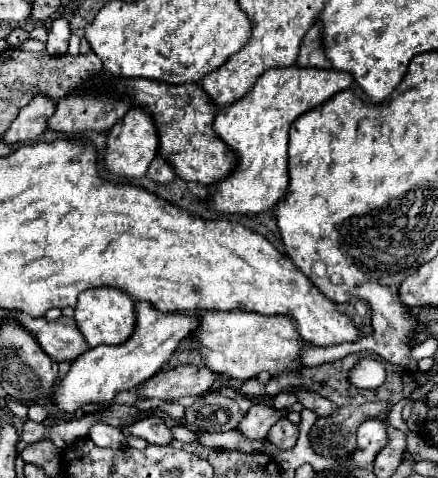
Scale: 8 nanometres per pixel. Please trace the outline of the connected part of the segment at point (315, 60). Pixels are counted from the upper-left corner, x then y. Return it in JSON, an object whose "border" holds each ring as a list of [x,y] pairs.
{"border":[[[316,21],[316,25],[304,35],[296,65],[300,65],[300,67],[320,67],[320,69],[330,69],[332,67],[330,59],[324,55],[322,23],[320,21]]]}

